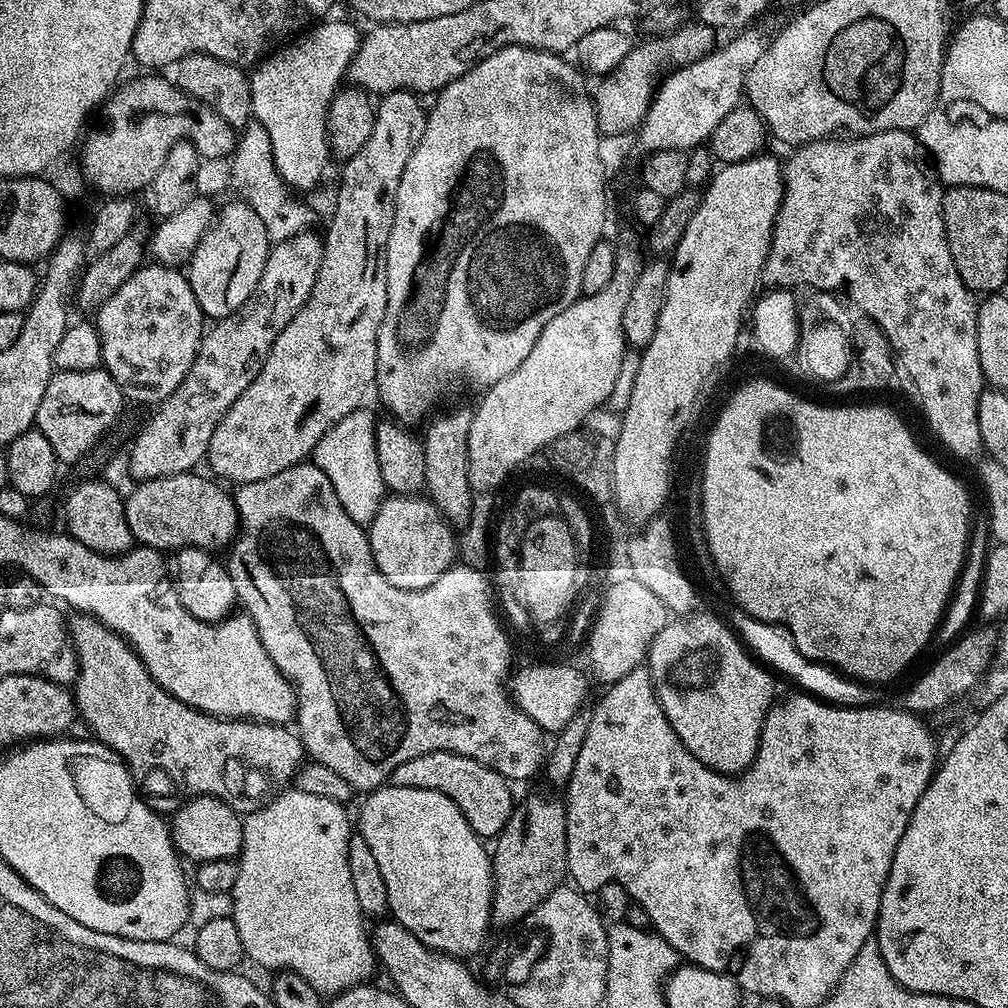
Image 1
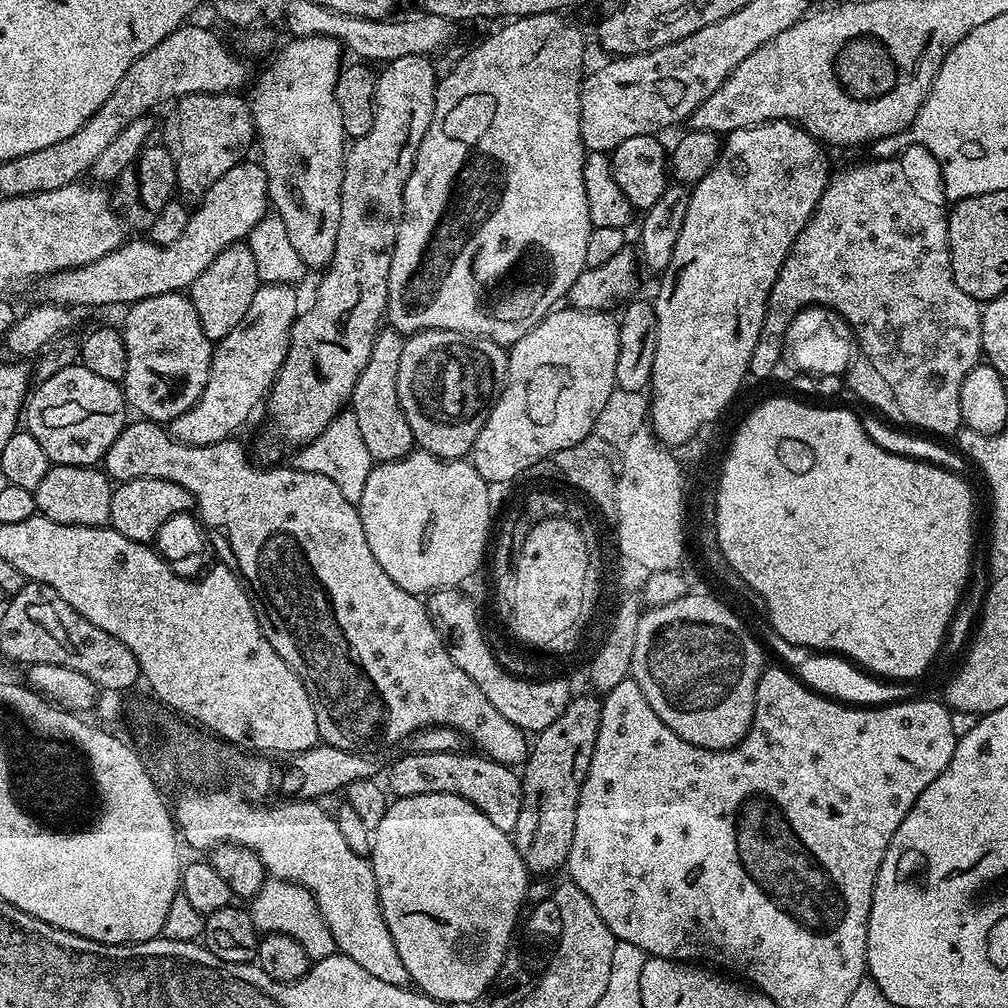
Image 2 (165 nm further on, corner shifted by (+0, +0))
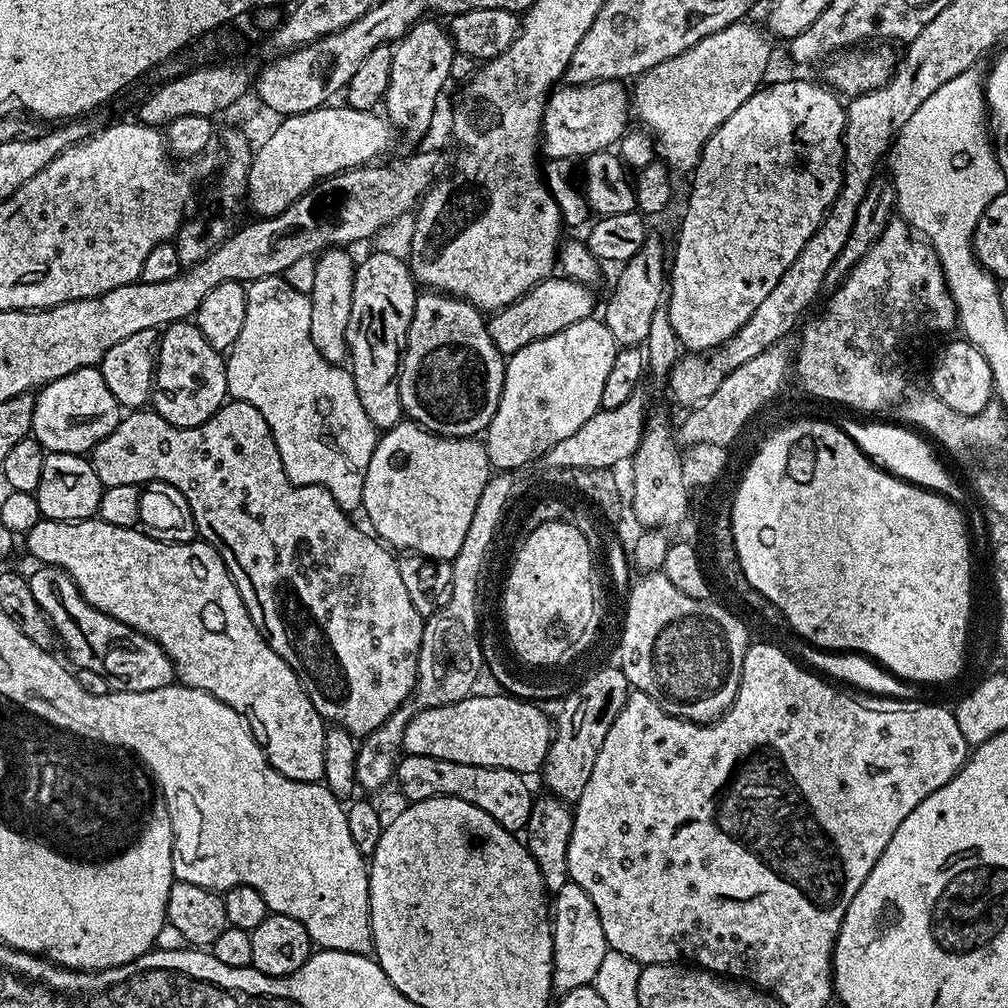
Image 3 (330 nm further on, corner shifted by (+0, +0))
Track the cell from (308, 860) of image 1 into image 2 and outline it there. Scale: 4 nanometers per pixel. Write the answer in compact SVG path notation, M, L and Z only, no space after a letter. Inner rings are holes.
M275 878L265 879L262 890L258 890L258 894L250 901L250 911L257 932L290 934L290 938L300 943L302 950L306 950L306 954L313 961L337 955L334 934L330 934L330 926L326 926L312 895L300 884L291 884L288 880Z

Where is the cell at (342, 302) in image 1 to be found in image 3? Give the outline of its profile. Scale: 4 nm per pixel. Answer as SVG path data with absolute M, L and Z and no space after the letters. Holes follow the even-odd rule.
M432 18L419 20L409 28L408 33L396 41L392 48L390 82L382 101L382 112L397 133L404 132L410 143L416 144L428 132L436 116L436 99L452 72L451 35Z

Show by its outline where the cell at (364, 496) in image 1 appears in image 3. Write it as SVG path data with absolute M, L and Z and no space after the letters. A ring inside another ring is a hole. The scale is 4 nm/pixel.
M283 275L267 276L251 281L246 288L246 318L242 321L242 330L238 333L238 338L233 342L232 347L226 352L226 386L228 395L233 400L250 402L262 418L266 418L266 426L270 426L270 434L274 438L274 446L278 446L278 458L282 458L282 466L290 478L290 482L301 484L302 486L322 486L334 494L334 502L349 514L356 514L361 511L364 499L362 490L366 482L366 466L370 466L370 454L374 454L374 446L378 439L378 429L366 418L366 410L362 410L362 402L358 402L358 394L354 390L351 371L347 367L328 364L318 354L314 347L314 342L310 342L310 306L312 297L306 293L299 293L290 286Z

